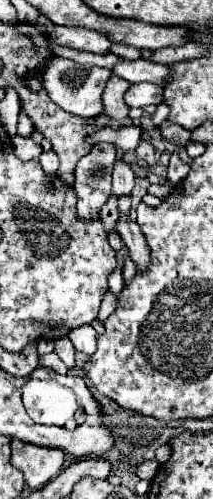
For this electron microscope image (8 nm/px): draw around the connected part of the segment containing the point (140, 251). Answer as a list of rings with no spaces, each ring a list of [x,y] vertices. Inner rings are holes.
[[[121,214],[119,220],[117,220],[117,228],[115,230],[121,234],[125,246],[129,248],[129,256],[135,262],[137,272],[141,272],[141,274],[147,272],[149,266],[151,266],[151,254],[149,254],[149,246],[145,242],[145,236],[137,228],[137,222],[131,220],[129,216]]]

